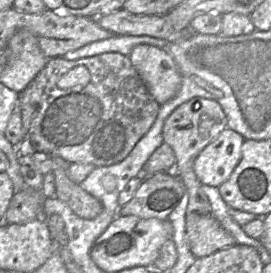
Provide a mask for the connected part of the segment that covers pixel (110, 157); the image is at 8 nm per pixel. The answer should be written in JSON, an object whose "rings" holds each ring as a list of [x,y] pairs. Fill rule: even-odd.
{"rings":[[[107,52],[68,61],[48,58],[45,66],[28,84],[35,96],[35,117],[27,138],[19,144],[20,153],[43,152],[68,164],[110,166],[122,161],[156,120],[160,104],[152,97],[131,64],[129,57]],[[84,66],[90,73],[86,86],[60,89],[58,80],[69,70]]]}

